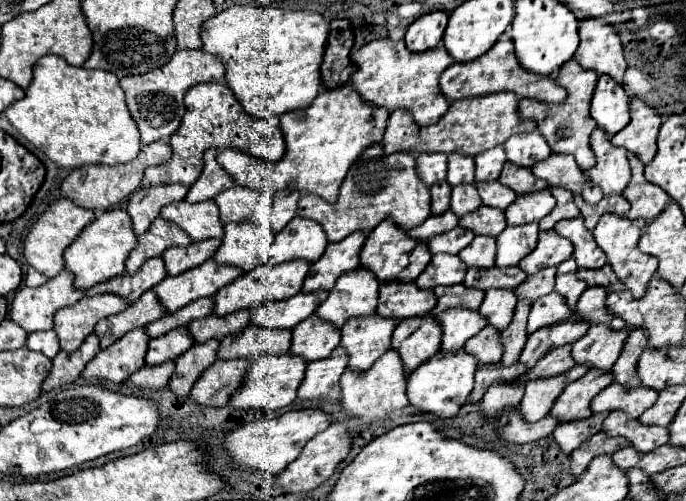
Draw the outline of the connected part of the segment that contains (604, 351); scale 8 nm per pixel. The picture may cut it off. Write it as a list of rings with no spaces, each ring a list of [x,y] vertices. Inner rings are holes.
[[[592,325],[588,333],[572,345],[572,357],[580,365],[612,369],[630,331],[630,325],[626,325],[622,331],[614,331],[606,325]]]

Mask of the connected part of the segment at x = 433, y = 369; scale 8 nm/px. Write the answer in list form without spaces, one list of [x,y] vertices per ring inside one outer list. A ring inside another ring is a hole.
[[[464,349],[456,353],[438,353],[436,357],[430,357],[408,375],[410,405],[422,411],[430,411],[436,417],[454,417],[460,411],[460,407],[466,403],[474,387],[476,367],[478,367],[478,359],[466,353]]]

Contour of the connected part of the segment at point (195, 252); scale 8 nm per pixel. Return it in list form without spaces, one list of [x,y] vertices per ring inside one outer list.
[[[204,239],[204,241],[196,241],[188,247],[170,247],[164,251],[162,259],[166,263],[166,271],[168,275],[180,275],[192,267],[202,265],[206,259],[210,259],[216,249],[222,245],[220,239]]]

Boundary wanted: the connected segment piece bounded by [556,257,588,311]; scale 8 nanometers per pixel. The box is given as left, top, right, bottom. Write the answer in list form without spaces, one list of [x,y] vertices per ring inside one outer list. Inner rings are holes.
[[[570,257],[570,259],[566,259],[564,263],[558,265],[558,273],[556,273],[556,291],[566,297],[566,303],[572,311],[576,309],[580,295],[588,287],[586,281],[576,277],[576,271],[578,271],[578,265],[576,265],[574,257]]]

